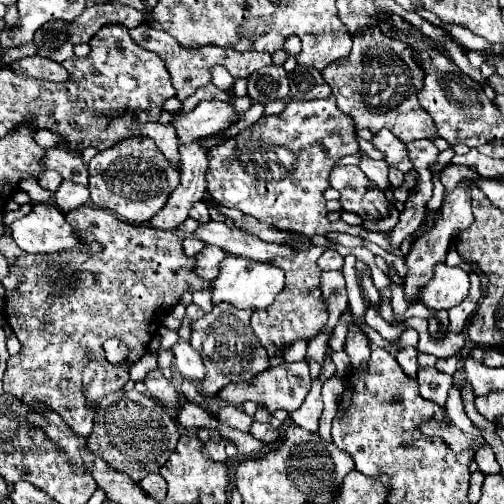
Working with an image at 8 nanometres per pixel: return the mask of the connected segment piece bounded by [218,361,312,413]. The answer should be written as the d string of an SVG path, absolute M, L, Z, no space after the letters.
M298 361L298 363L286 363L286 365L270 367L262 373L258 373L252 381L244 381L238 385L226 385L224 389L220 389L218 397L230 405L236 405L236 407L240 407L246 399L250 399L254 403L266 405L268 413L274 413L278 409L286 409L288 413L292 413L302 405L304 397L310 391L310 383L312 383L312 379L310 379L310 371L308 371L308 363Z

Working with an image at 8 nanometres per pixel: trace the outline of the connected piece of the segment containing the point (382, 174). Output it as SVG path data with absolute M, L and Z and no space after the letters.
M362 149L358 151L358 155L360 155L360 169L364 171L364 175L384 191L390 185L388 183L388 165L384 165L384 161L368 157Z

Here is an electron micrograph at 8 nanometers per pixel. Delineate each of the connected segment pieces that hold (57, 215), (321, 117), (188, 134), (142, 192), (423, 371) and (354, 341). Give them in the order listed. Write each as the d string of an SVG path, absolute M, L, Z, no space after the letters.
M34 203L32 211L10 227L18 247L28 253L64 251L80 243L64 215L50 203Z
M336 99L290 101L278 115L266 115L240 131L236 137L214 145L208 151L206 189L222 205L254 215L258 221L276 229L304 235L326 235L328 231L344 231L362 239L370 239L400 257L404 253L392 249L382 233L366 233L358 225L344 221L328 221L324 191L330 187L328 175L334 163L344 155L358 151L356 129L336 107Z
M200 101L192 111L180 111L172 125L176 127L176 137L180 145L194 143L202 137L228 129L236 119L236 111L222 101Z
M130 137L112 149L100 151L90 161L88 173L92 203L102 209L112 209L122 221L128 223L150 221L162 209L164 201L180 181L180 169L162 155L150 137L144 137L144 141L140 141L140 137Z
M420 367L418 369L418 383L420 383L420 395L444 405L448 399L448 391L454 385L452 375L446 375L438 371L436 367Z
M352 325L350 331L348 331L346 353L348 353L348 357L350 357L350 361L352 361L354 367L360 367L360 365L366 363L368 357L370 357L370 347L368 347L368 343L366 343L366 337L358 331L356 325Z

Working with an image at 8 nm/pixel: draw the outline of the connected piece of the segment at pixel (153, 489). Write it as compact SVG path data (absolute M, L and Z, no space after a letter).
M148 473L140 485L144 485L144 491L150 493L156 501L162 501L166 497L166 481L160 473Z

